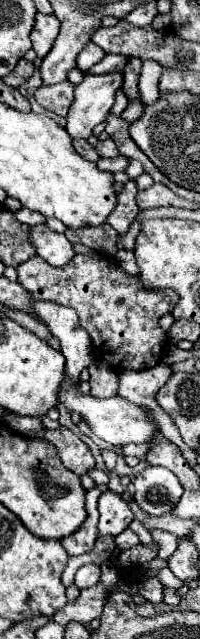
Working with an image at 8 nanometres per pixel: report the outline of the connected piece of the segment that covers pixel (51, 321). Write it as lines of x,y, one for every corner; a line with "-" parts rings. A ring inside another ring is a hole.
31,302
31,308
49,328
49,332
59,340
61,352
66,358
65,376
79,380
81,370
93,362
93,346
89,334
79,324
77,312
53,302

